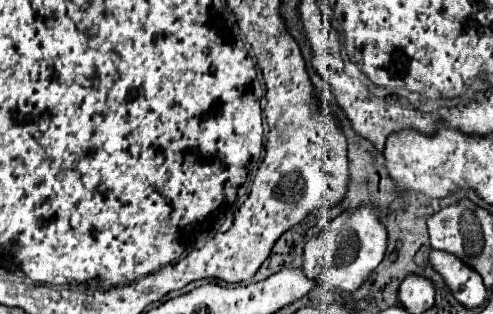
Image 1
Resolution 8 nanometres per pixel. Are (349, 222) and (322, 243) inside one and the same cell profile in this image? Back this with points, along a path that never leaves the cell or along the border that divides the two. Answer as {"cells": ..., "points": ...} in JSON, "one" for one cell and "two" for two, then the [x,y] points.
{"cells":"one","points":[[335,232]]}

